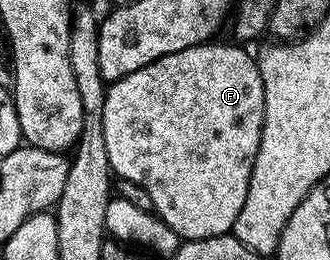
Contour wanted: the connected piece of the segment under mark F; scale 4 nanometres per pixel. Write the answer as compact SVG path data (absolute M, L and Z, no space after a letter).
M207 42L198 44L194 48L185 48L176 54L168 54L124 78L113 81L107 87L104 98L104 110L102 111L104 147L108 149L111 173L128 182L136 182L136 186L144 186L144 190L148 190L153 213L170 226L183 241L224 236L233 229L240 210L244 210L244 198L248 198L252 166L256 162L256 154L264 126L264 82L260 78L257 59L253 55L249 56L242 49L245 47L239 46L237 43L218 43Z

